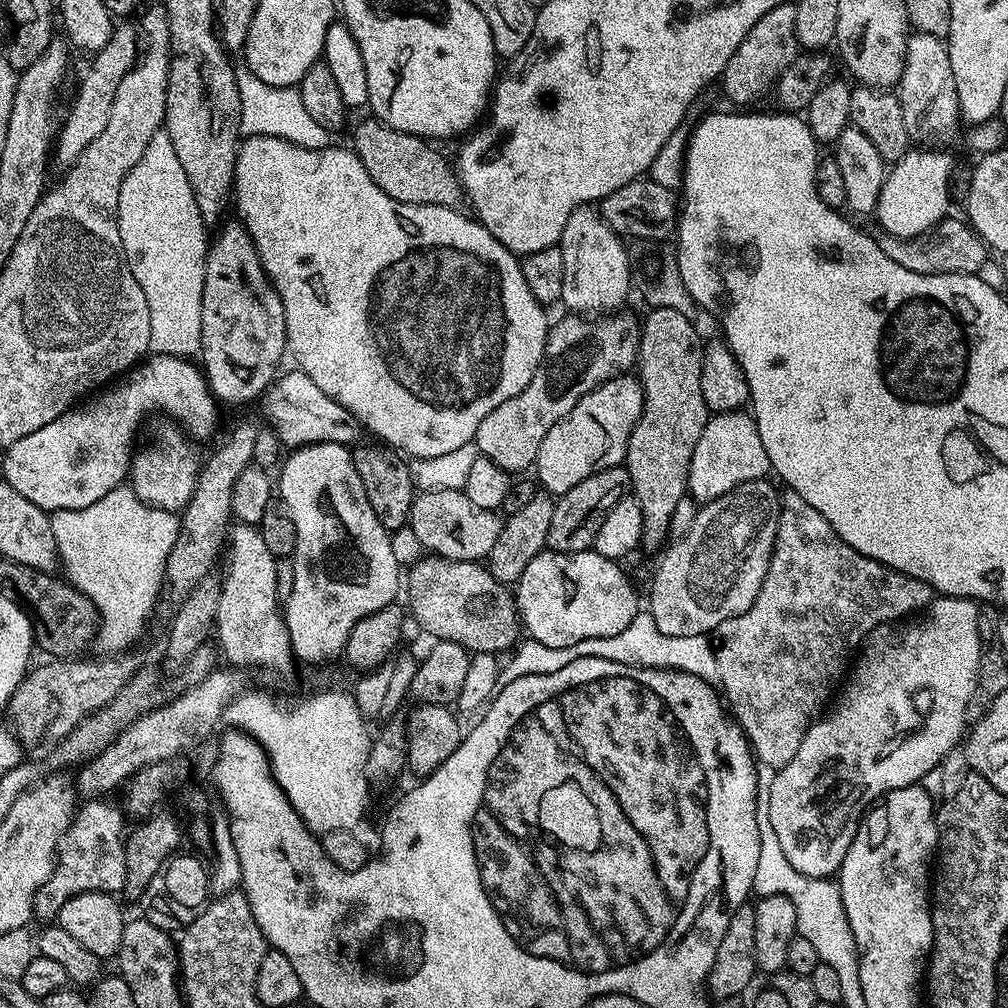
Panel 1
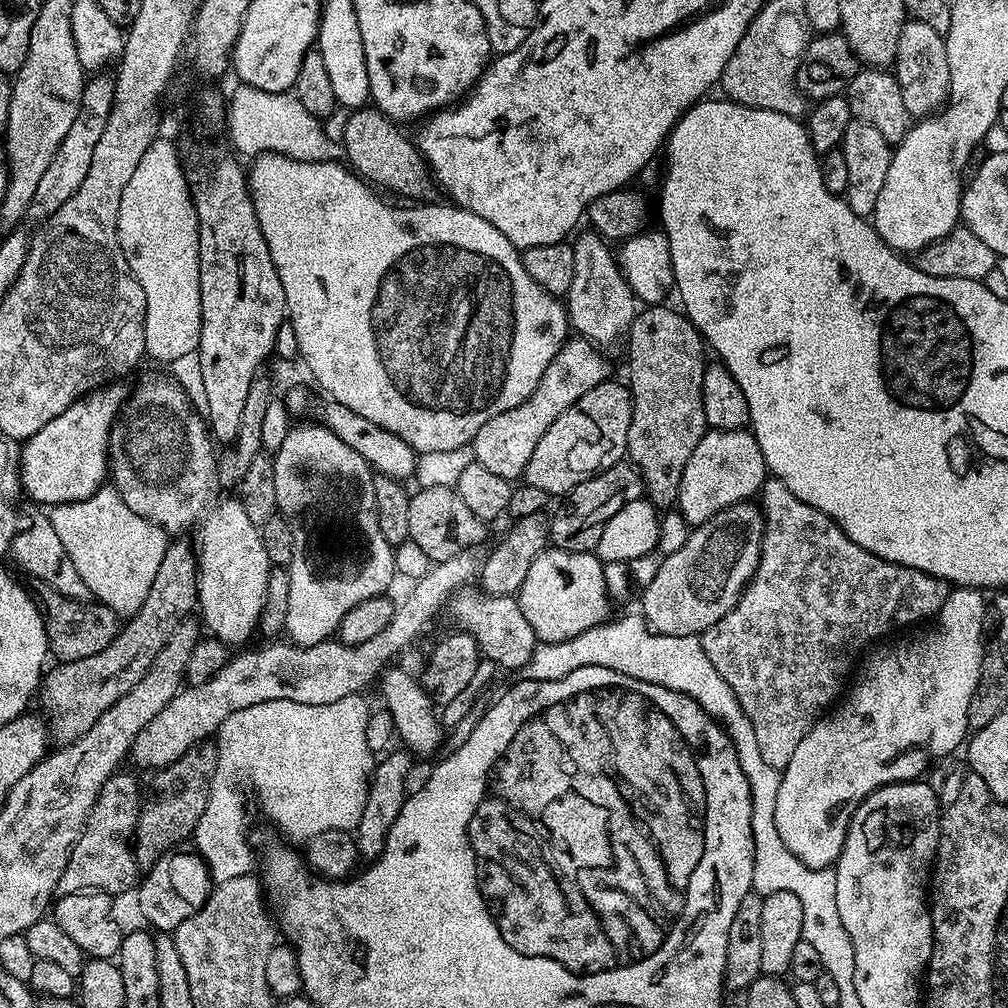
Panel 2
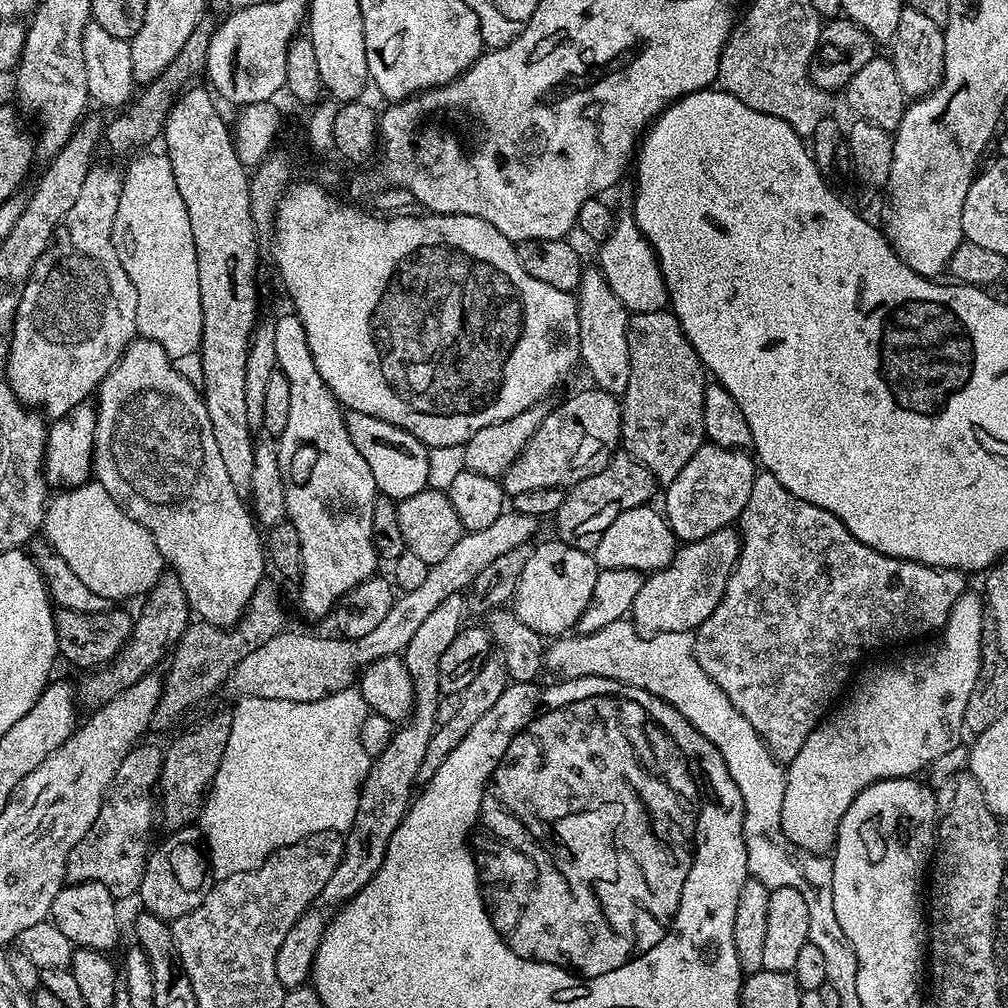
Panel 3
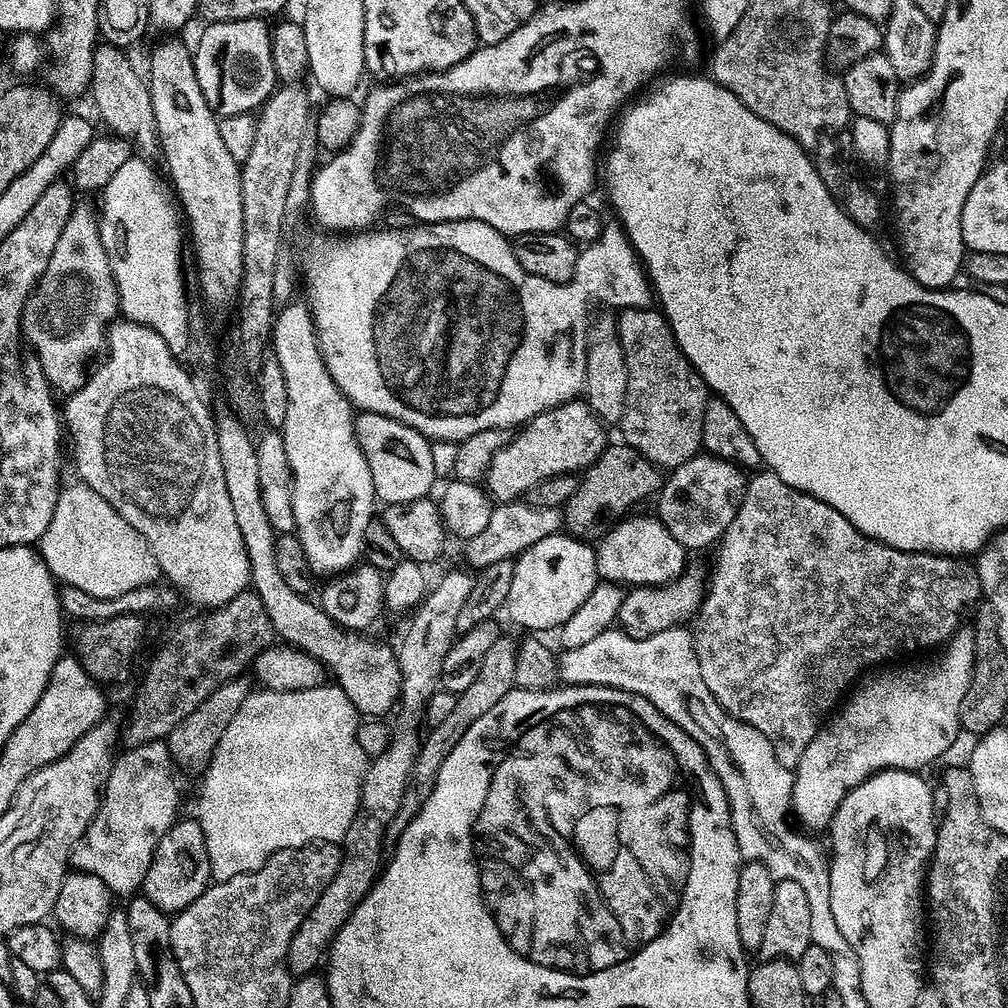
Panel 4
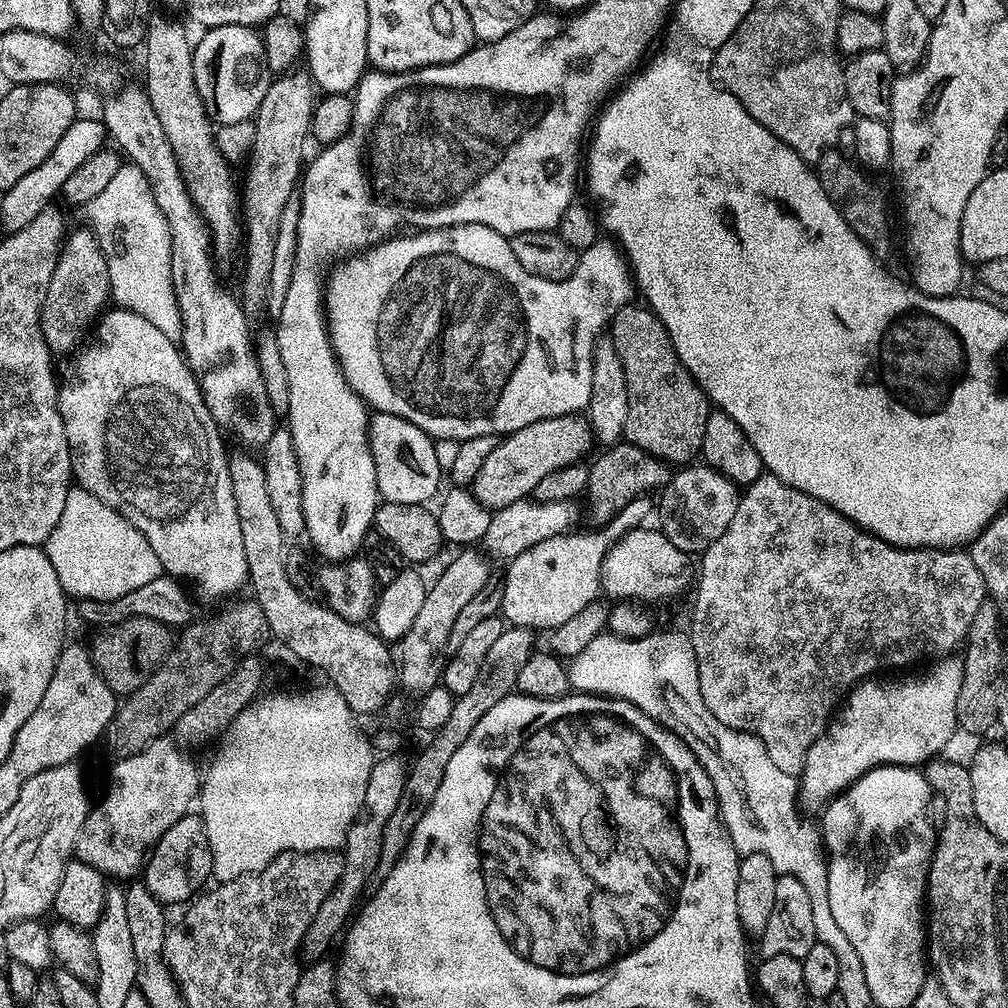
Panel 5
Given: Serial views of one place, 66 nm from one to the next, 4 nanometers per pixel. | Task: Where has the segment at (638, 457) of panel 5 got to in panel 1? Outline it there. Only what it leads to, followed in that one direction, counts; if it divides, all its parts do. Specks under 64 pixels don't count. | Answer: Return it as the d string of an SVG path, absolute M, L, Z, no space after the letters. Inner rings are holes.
M617 466L601 472L590 474L578 486L566 490L556 500L554 518L550 518L550 534L547 547L554 552L586 552L595 545L598 526L602 526L602 518L610 514L610 510L619 500L629 495L632 479L627 467Z

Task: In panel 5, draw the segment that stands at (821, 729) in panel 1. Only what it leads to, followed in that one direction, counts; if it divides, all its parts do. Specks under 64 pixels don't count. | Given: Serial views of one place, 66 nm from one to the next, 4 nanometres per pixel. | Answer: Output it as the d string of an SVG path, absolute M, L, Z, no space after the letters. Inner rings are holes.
M945 658L933 663L929 668L932 668L929 672L924 672L921 676L908 676L905 680L869 678L857 684L848 693L839 711L835 713L827 732L821 734L818 742L811 747L802 773L803 791L805 788L808 792L839 794L872 768L890 764L920 766L939 757L943 753L946 742L958 727L956 703L958 690L962 690L964 666L959 659Z

